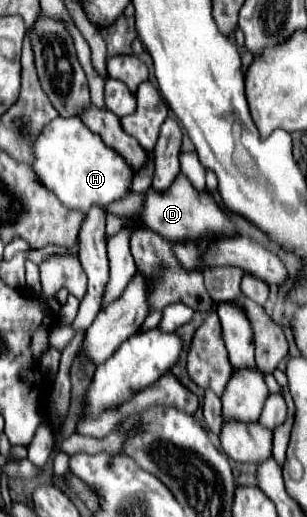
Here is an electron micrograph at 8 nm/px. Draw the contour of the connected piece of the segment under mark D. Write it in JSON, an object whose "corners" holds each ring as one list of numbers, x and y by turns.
{"corners":[[179,173,179,177,175,179,175,185,171,185,169,191,165,193,157,193,153,189,147,191,139,217,125,219,125,229,135,229,135,227,151,229,171,243,185,241,185,239,199,239,201,235,211,233,211,231,213,233,235,233,235,225,225,215,225,211,217,207,213,197,207,191,203,193,195,191,183,173]]}

